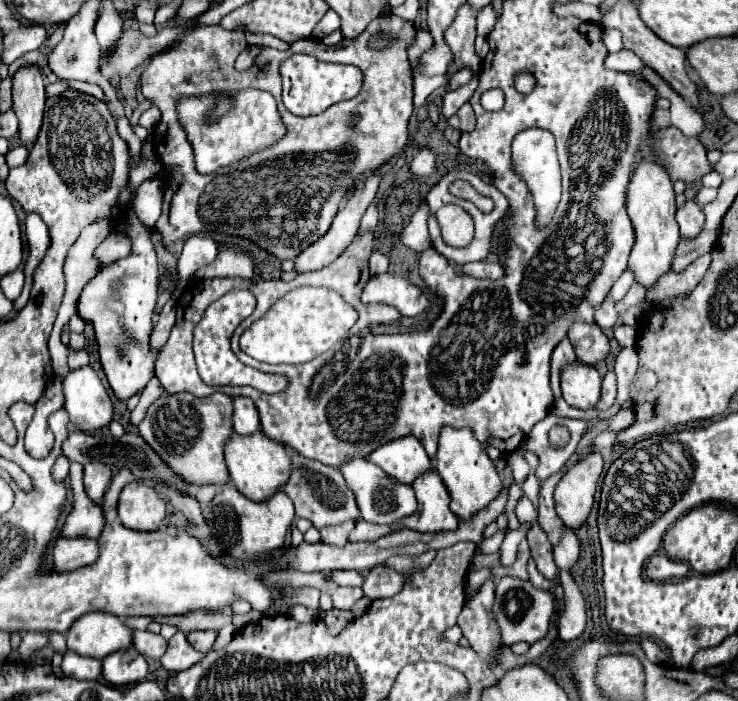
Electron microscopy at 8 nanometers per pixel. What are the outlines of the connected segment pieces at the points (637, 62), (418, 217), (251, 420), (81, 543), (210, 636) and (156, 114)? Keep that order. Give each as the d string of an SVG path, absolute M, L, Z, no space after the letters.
M620 50L620 52L610 54L610 56L606 58L606 66L608 66L610 70L632 72L632 74L636 74L636 72L642 72L644 62L642 62L632 50Z
M418 208L418 212L412 216L408 228L400 234L400 242L406 244L414 252L424 252L430 248L430 234L428 234L428 208Z
M234 398L234 430L236 434L254 434L260 428L260 418L250 398Z
M58 538L52 560L56 570L76 570L80 566L92 564L98 558L98 542L92 538Z
M198 630L198 632L188 632L188 642L192 648L200 650L200 652L208 652L216 640L216 632L214 630Z
M152 106L152 108L148 108L142 116L140 116L140 126L144 126L144 128L154 128L156 124L158 124L158 120L160 120L160 110L156 108L156 106Z

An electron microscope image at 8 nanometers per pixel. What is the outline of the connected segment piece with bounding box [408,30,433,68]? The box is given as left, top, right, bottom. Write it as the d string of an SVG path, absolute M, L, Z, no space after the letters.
M418 30L416 34L416 42L408 48L408 57L413 68L418 65L421 55L433 46L433 38L431 34L424 30Z

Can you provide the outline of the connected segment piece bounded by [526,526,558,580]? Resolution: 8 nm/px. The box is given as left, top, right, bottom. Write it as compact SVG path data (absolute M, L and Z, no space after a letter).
M532 526L526 532L526 540L530 544L532 550L532 558L538 566L538 570L548 578L548 580L558 580L558 568L554 564L552 558L552 544L548 540L548 536L544 534L544 530L540 526Z

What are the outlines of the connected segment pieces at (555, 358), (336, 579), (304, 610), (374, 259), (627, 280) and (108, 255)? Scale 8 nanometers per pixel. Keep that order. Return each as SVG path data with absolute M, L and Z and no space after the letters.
M562 340L554 348L554 354L552 354L552 390L554 390L554 398L556 400L562 396L560 394L560 372L572 360L576 360L576 354L574 354L574 348L572 348L570 340Z
M337 570L328 573L330 580L338 586L362 586L365 576L354 570Z
M298 605L292 608L290 616L297 622L304 623L309 622L318 616L316 611L313 611L305 606Z
M374 252L370 256L370 274L376 276L376 274L382 274L386 270L388 270L388 256L382 252Z
M626 270L616 282L614 282L614 286L612 286L612 290L610 290L610 296L612 296L612 300L614 302L618 302L618 300L622 300L624 296L626 296L626 292L628 292L628 288L632 286L632 274Z
M110 234L94 252L94 258L100 260L100 264L108 264L112 260L124 258L130 252L130 240L120 234Z

